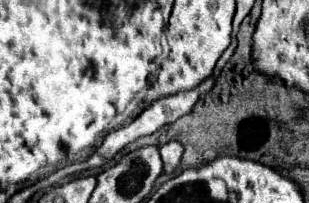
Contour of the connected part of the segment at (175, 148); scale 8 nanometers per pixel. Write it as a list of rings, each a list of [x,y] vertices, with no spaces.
[[[172,141],[168,145],[162,145],[160,147],[160,155],[162,155],[162,161],[164,161],[164,173],[174,173],[180,159],[182,159],[182,153],[184,153],[184,145],[180,141]]]

